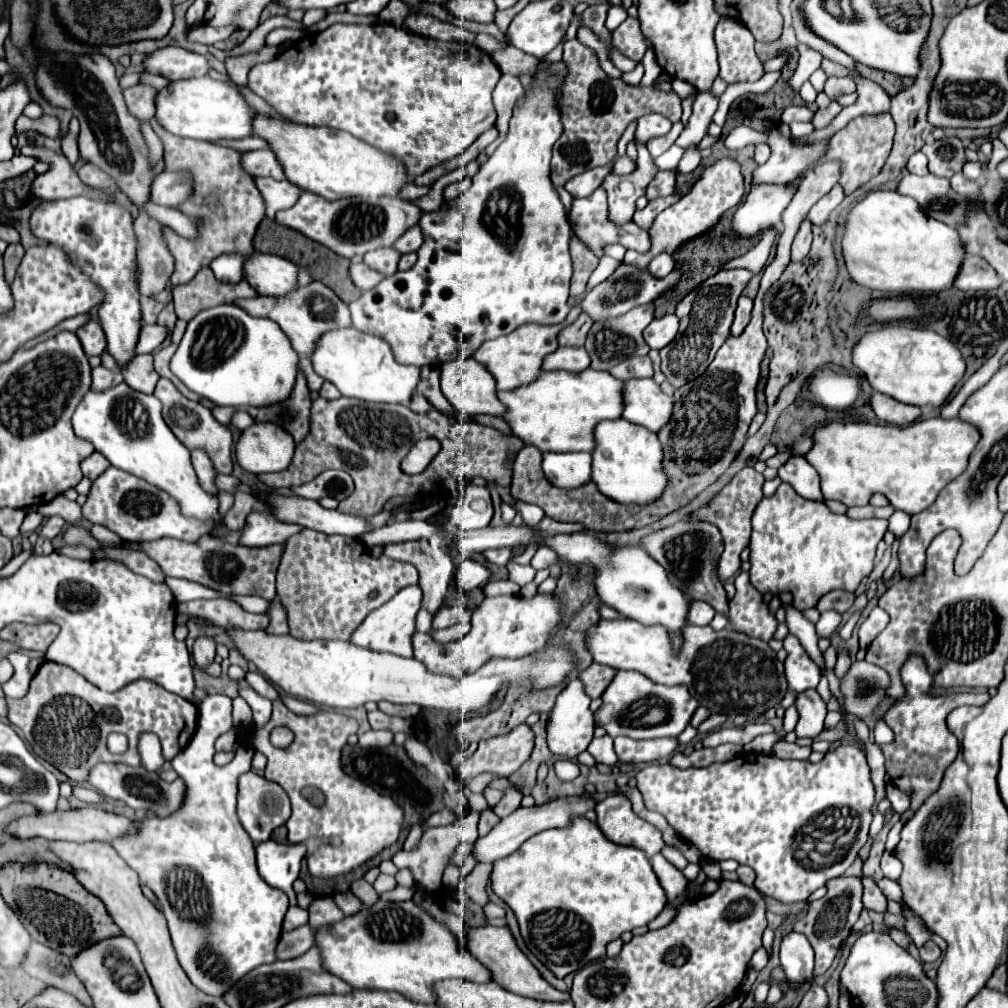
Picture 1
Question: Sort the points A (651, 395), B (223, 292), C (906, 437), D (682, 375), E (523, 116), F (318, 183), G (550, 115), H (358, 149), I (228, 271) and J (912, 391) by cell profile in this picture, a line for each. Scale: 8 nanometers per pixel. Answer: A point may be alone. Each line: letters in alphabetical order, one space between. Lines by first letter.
A
B
C
D
E G
F H
I
J

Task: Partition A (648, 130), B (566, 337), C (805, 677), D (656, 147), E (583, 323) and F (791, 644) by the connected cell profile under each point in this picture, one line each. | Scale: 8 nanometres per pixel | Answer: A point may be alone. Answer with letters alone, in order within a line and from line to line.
A
B E
C F
D

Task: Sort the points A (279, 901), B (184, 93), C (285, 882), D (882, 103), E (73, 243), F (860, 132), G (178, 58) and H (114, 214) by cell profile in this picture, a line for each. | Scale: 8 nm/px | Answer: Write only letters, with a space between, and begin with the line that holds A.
A
B
C
D
E H
F
G

